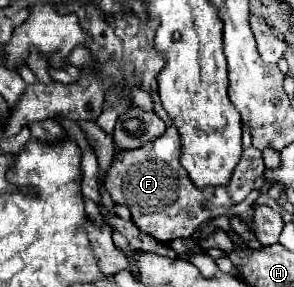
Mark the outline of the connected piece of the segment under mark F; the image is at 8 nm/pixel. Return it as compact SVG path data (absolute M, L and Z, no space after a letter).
M168 127L164 135L146 147L118 151L116 161L108 169L104 187L114 203L126 205L130 209L134 225L160 243L170 243L180 237L188 239L194 229L230 213L230 207L234 205L228 187L198 189L190 181L186 169L180 163L180 135L176 127Z

